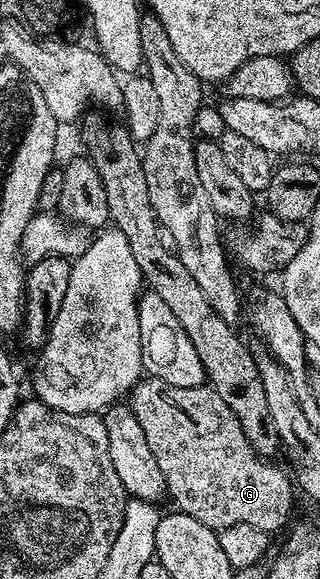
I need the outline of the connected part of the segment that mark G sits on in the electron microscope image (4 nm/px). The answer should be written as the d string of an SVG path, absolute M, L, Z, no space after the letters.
M143 378L131 389L129 403L137 422L141 422L141 430L145 430L149 450L153 450L157 466L161 466L161 474L165 474L167 496L175 499L174 507L178 511L216 530L248 524L274 534L278 528L286 526L291 516L291 488L293 492L293 480L288 469L278 468L271 464L275 462L268 462L257 455L253 446L249 446L249 438L245 438L245 430L241 430L241 422L237 422L233 410L221 402L211 387L182 388L169 386L164 380Z

